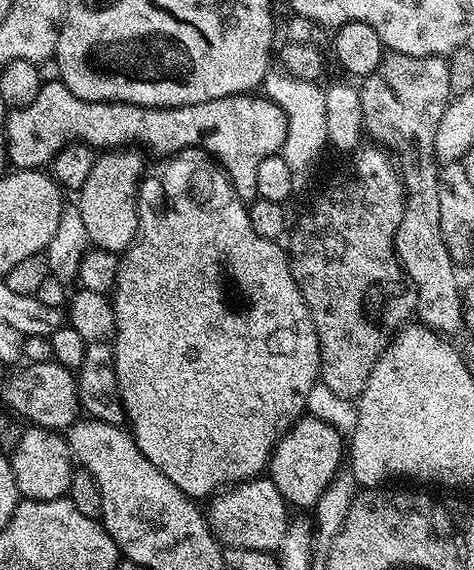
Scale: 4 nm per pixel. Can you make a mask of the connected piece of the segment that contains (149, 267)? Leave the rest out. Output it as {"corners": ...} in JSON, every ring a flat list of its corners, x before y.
{"corners":[[181,148,164,160,167,161,156,172,148,171,139,181,139,233,126,252,122,253,115,278,115,385,119,388,119,401,123,403,126,427,141,454,145,454,145,458,149,458,149,462,153,462,153,466,157,466,157,470,161,470,161,474,165,474,165,478,177,486,177,490,196,502,203,502,203,499,206,501,214,497,228,486,256,479,262,473,259,471,262,468,264,471,270,465,271,452,279,439,308,411,307,399,320,379,319,343,311,311,293,278,291,261,284,245,282,248,278,239,263,238,253,230,248,205,244,197,235,193,230,175,201,148]]}

